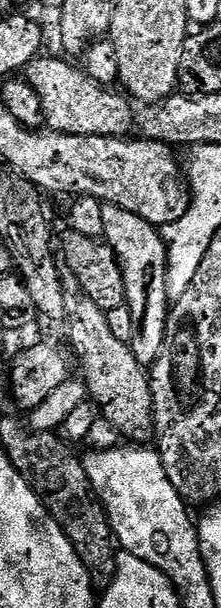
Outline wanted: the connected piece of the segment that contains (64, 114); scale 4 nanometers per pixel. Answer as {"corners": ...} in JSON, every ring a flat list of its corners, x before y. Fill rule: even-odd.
{"corners":[[40,57,33,60,25,71,27,82,37,89,43,102,47,114,46,126,63,135,130,136,135,127,132,100,122,90,93,81,76,64,75,68,73,64,66,63,71,61,63,59]]}

